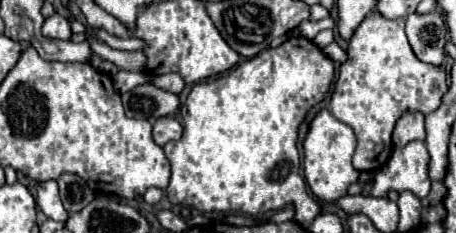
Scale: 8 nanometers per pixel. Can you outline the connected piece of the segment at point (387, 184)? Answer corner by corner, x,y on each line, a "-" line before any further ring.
409,142
403,148
395,148
383,168
373,174
373,186
369,196
385,198
389,190
413,192
417,198
425,198
431,188
427,174
429,152
425,142

